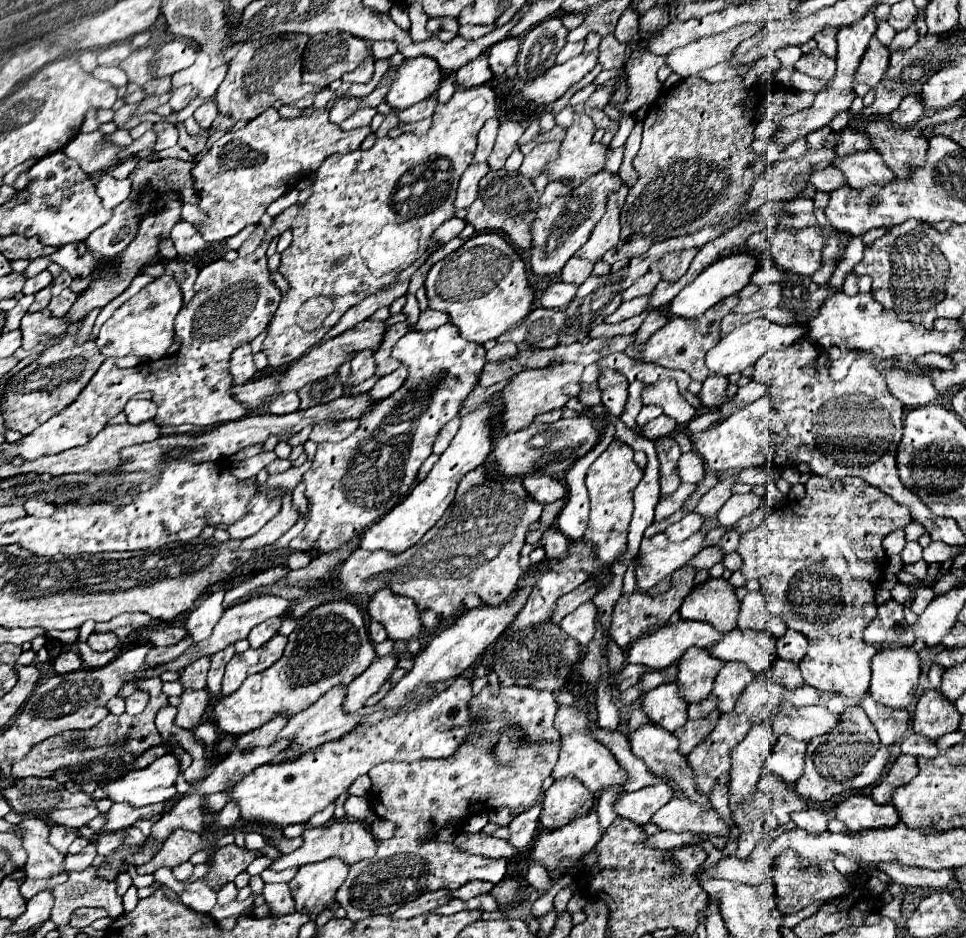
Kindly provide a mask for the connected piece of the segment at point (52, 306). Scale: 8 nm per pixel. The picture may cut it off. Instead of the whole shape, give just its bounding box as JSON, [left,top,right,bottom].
[49,288,77,316]

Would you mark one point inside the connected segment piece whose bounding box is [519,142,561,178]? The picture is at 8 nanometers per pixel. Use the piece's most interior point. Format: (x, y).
(535, 162)

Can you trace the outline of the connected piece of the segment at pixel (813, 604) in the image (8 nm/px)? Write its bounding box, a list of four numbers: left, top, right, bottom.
[737,476,911,704]

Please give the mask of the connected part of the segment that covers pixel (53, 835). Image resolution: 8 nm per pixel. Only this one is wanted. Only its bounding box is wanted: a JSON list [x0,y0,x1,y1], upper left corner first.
[48,825,78,855]

